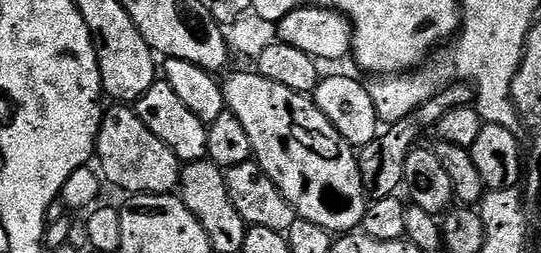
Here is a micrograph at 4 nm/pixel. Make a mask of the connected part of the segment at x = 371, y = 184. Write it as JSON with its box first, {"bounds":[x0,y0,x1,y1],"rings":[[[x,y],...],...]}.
{"bounds":[357,83,475,199],"rings":[[[450,83],[438,89],[430,101],[420,105],[412,117],[405,117],[402,121],[390,124],[373,142],[361,147],[357,162],[366,194],[373,199],[394,196],[402,188],[405,179],[403,167],[407,155],[418,144],[417,136],[420,135],[421,129],[417,125],[436,126],[437,121],[443,119],[443,115],[447,115],[447,111],[463,105],[473,105],[474,101],[475,89],[472,84]]]}

